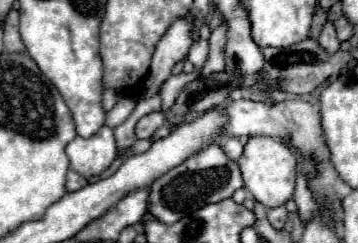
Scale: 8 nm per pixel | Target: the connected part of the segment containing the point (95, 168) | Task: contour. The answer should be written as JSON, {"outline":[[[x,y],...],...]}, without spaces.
{"outline":[[[102,126],[90,138],[76,136],[66,146],[66,154],[70,158],[70,168],[76,170],[80,176],[100,176],[118,156],[118,146],[112,128]]]}

